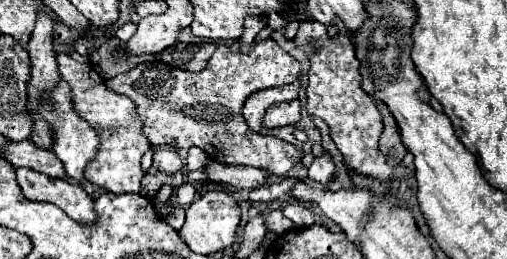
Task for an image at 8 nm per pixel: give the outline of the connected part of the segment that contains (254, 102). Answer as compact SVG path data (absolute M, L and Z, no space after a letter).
M292 82L292 84L286 84L282 88L280 86L278 88L266 88L266 90L258 90L258 92L250 94L244 108L242 108L248 126L252 130L260 130L266 110L272 104L288 102L288 100L298 98L298 92L300 92L300 82Z

